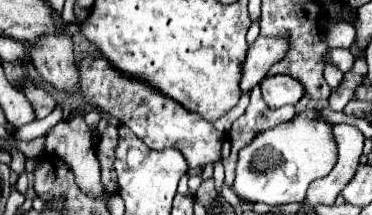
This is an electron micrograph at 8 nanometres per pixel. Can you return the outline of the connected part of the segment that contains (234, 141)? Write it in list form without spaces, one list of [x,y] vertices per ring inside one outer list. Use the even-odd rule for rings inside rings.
[[[255,86],[251,90],[251,102],[249,102],[245,114],[233,122],[233,126],[231,126],[229,134],[227,134],[227,140],[225,140],[227,156],[223,156],[223,164],[225,164],[225,182],[229,186],[231,186],[233,174],[235,174],[237,152],[255,138],[257,130],[267,130],[267,128],[273,128],[273,126],[277,126],[281,122],[287,122],[293,116],[293,112],[287,112],[287,110],[291,110],[291,108],[271,110],[263,102],[259,86]]]

